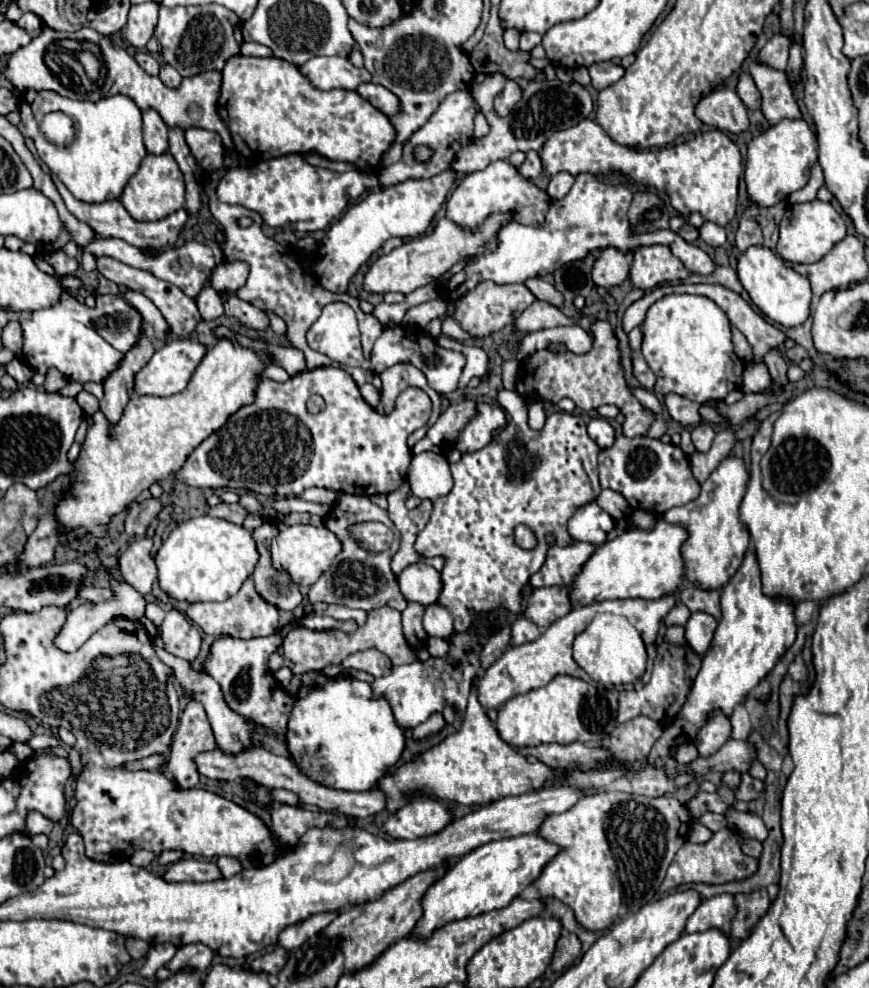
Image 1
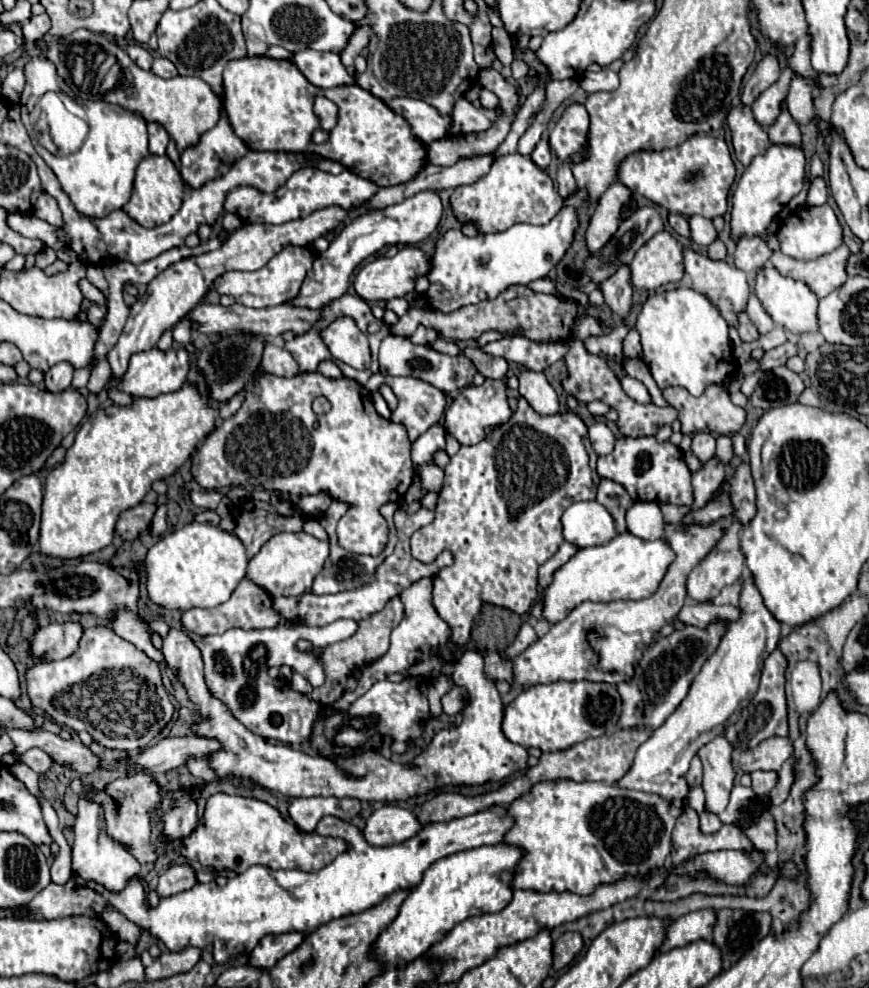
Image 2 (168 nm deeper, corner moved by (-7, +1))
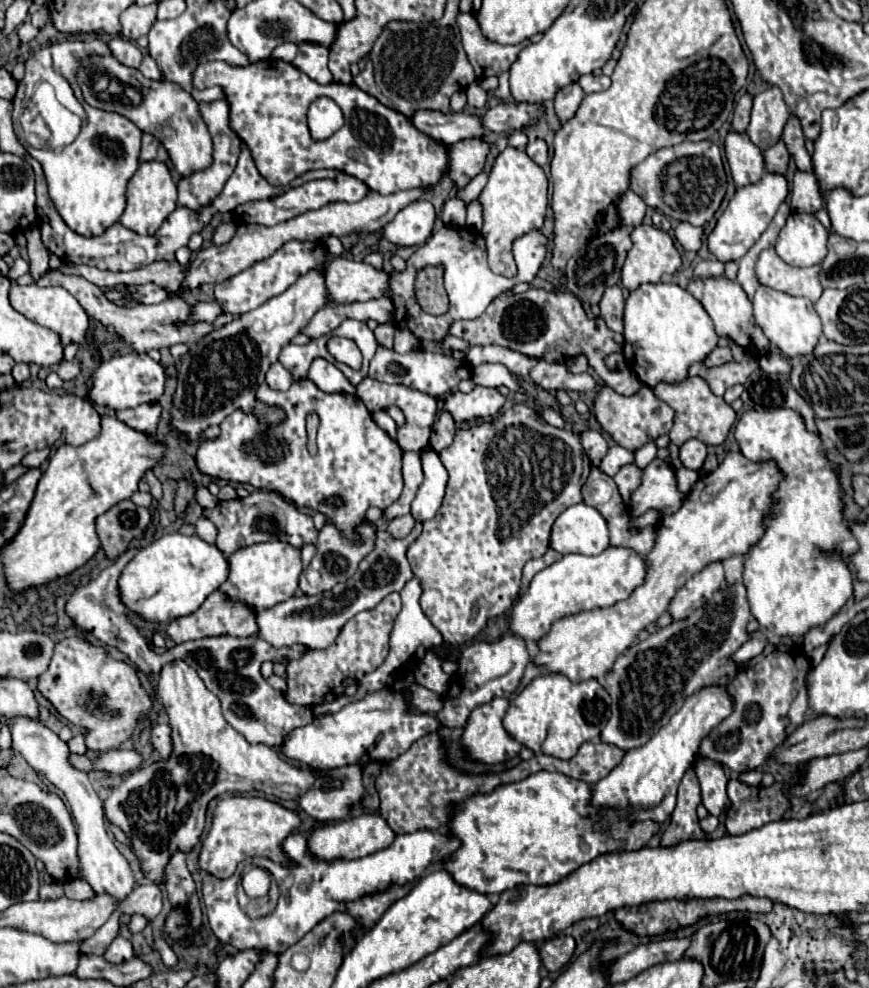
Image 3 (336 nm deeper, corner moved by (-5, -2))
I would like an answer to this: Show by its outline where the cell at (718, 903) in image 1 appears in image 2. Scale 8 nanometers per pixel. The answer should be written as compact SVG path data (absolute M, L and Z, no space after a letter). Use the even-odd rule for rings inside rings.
M698 910L674 920L666 930L666 940L658 952L668 952L670 948L680 948L694 940L710 940L712 926L716 922L714 910Z

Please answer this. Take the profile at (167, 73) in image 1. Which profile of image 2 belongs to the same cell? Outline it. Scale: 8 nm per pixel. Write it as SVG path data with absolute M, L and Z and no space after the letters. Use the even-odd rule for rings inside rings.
M158 56L158 58L154 60L154 64L152 64L152 72L154 72L156 76L160 76L160 78L174 78L174 76L178 76L176 66L174 66L170 60L162 58L162 56Z

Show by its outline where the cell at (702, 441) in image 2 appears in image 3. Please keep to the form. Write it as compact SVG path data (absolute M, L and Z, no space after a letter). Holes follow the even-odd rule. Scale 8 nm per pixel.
M690 439L680 447L680 461L688 469L700 471L706 457L708 457L708 447L706 447L706 443L702 443L698 439Z

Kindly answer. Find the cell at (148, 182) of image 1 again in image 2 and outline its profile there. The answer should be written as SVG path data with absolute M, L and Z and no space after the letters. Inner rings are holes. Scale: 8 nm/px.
M146 156L138 168L134 178L134 190L130 202L122 208L132 220L136 220L144 228L154 228L160 224L166 224L182 206L184 196L184 182L180 178L180 172L174 168L172 160L168 156Z

